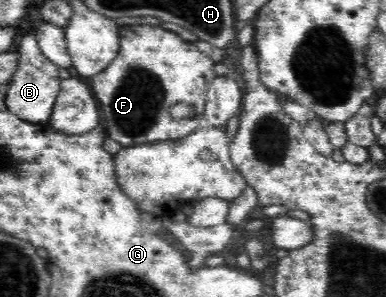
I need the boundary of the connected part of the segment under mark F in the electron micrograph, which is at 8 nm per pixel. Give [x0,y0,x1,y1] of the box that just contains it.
[91,24,216,147]

